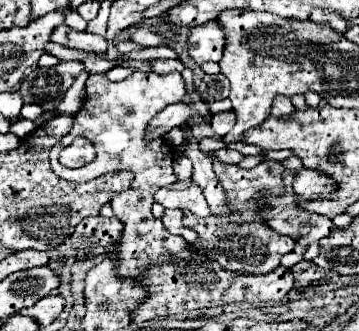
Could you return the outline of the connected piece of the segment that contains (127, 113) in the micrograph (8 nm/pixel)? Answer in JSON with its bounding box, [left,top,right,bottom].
[49,71,186,227]

